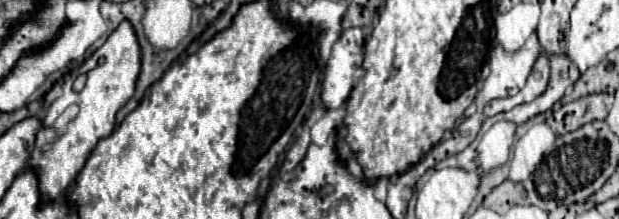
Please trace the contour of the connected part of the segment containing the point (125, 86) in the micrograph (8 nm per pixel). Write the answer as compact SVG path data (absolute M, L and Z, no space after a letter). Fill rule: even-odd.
M124 20L110 36L108 40L90 56L86 58L80 68L78 68L80 74L88 74L88 80L86 80L86 86L80 90L80 92L74 92L72 90L72 80L68 80L64 84L64 92L60 98L56 98L46 116L44 116L44 132L46 134L54 134L54 120L72 104L76 104L80 108L78 116L74 118L74 122L66 128L66 132L62 136L58 136L56 140L52 140L52 148L46 156L42 156L40 160L30 160L30 166L38 170L38 176L40 176L40 192L42 192L42 198L44 200L56 200L60 198L68 184L74 182L74 178L78 176L78 172L82 170L84 162L88 160L88 156L92 154L94 146L98 144L98 140L106 138L112 134L114 130L114 118L116 118L116 112L132 98L134 94L134 88L136 88L136 80L138 80L138 74L140 74L140 44L136 40L136 34L134 34L134 28L128 20ZM104 56L106 62L102 66L98 66L98 58Z

